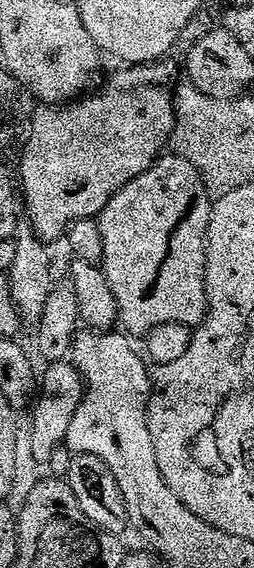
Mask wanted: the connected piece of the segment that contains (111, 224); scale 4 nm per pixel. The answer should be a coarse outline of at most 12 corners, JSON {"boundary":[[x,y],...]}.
{"boundary":[[165,154],[98,216],[129,336],[197,328],[214,200]]}

